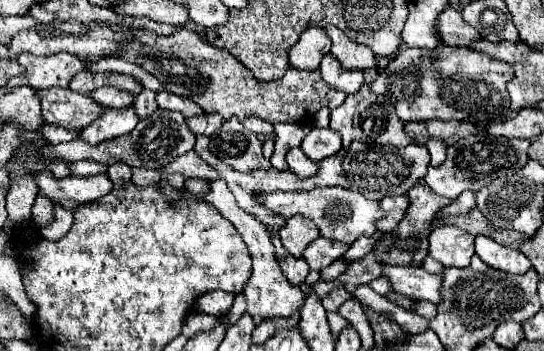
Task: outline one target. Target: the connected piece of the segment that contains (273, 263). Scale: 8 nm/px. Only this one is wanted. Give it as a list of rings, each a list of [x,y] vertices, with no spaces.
[[[219,178],[219,180],[213,180],[211,182],[211,190],[207,196],[199,196],[201,200],[213,204],[221,214],[223,218],[227,218],[229,222],[235,224],[237,232],[241,234],[241,238],[245,240],[245,244],[249,246],[249,254],[253,258],[253,274],[249,278],[249,282],[245,284],[245,298],[247,298],[247,312],[253,316],[253,322],[259,324],[261,320],[265,318],[275,318],[275,316],[291,316],[293,310],[301,308],[303,306],[303,300],[305,300],[305,294],[299,286],[291,286],[287,282],[287,278],[281,274],[279,266],[277,266],[277,260],[275,260],[275,252],[273,252],[273,244],[271,244],[271,234],[267,234],[267,226],[263,226],[263,222],[255,220],[255,216],[247,214],[245,210],[241,210],[231,194],[231,190],[227,188],[227,184]]]

